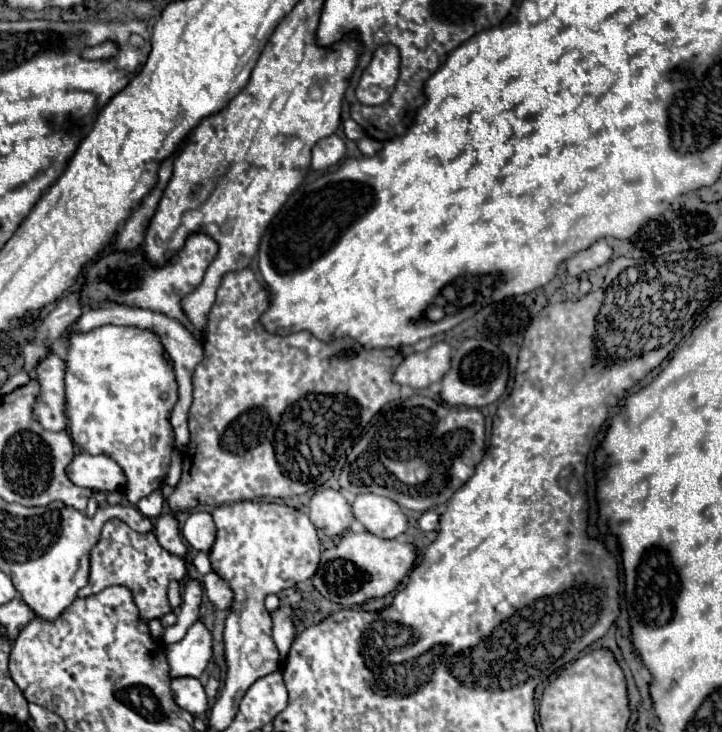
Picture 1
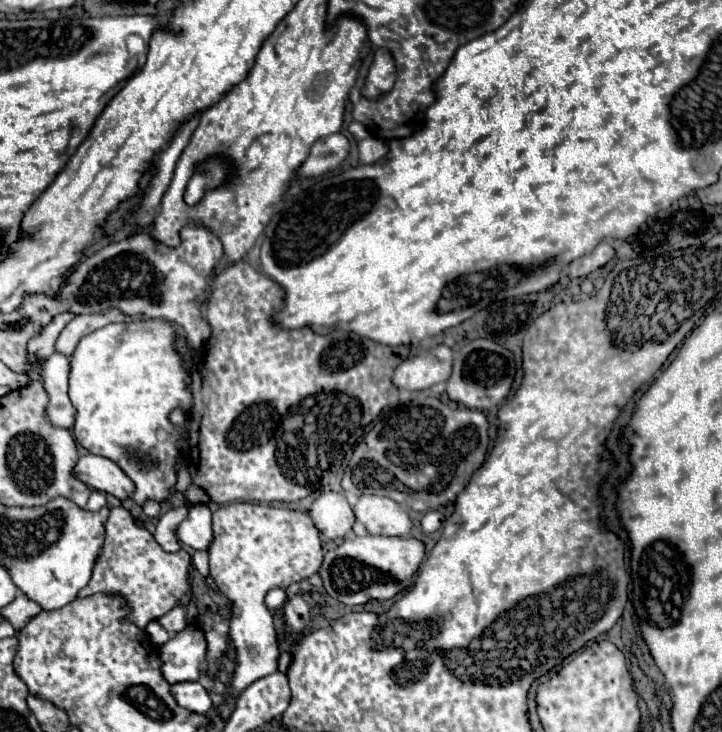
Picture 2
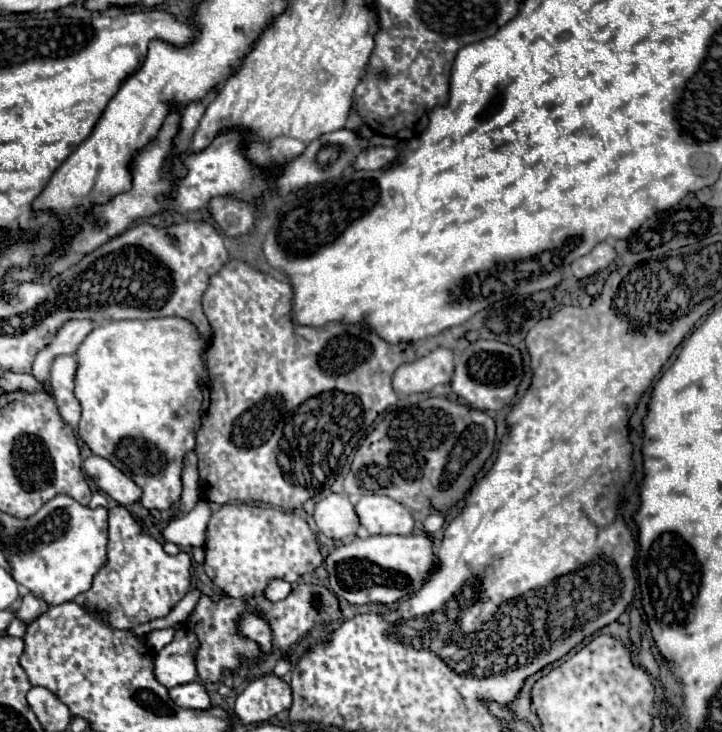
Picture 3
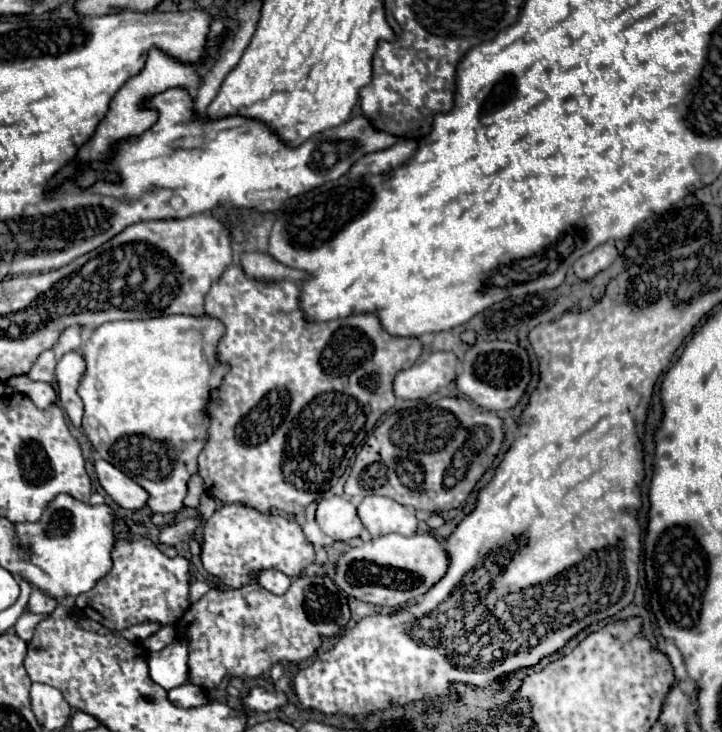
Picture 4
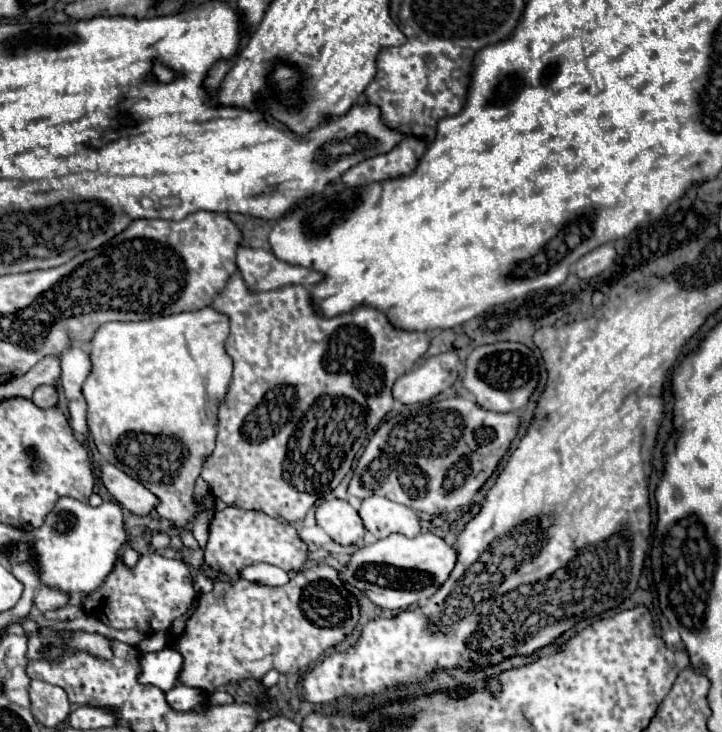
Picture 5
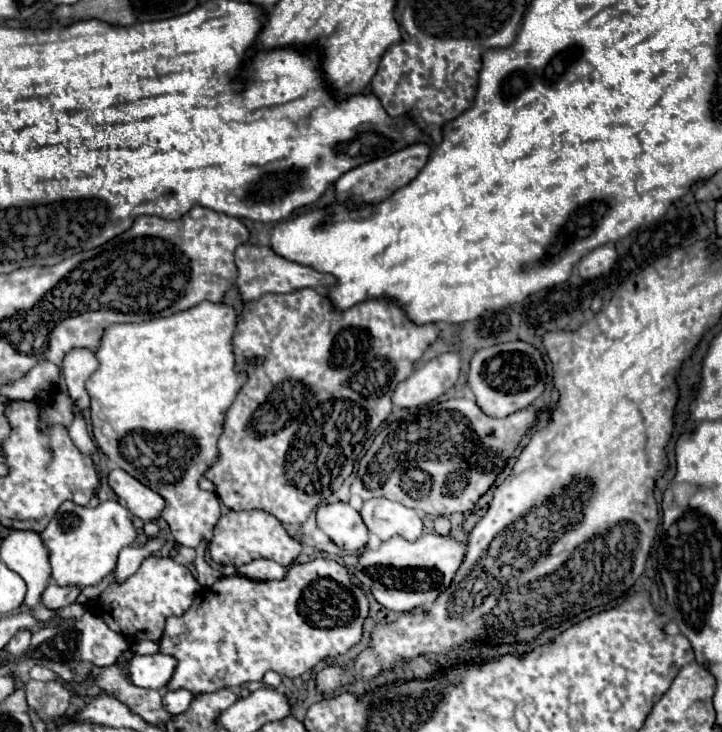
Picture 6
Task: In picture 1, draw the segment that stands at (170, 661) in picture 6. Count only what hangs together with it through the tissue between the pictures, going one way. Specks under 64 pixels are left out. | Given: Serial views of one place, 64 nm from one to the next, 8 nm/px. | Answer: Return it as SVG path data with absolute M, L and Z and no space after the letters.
M202 622L188 628L180 642L164 644L170 678L200 678L212 658L212 634Z

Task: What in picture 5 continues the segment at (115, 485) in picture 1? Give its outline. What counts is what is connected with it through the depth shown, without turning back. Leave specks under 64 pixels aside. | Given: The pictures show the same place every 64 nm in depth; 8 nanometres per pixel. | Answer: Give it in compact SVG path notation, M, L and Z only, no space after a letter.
M112 464L102 466L102 482L108 488L108 492L118 500L120 506L130 510L138 516L148 516L158 506L158 498L146 490L140 482L124 474L120 468Z

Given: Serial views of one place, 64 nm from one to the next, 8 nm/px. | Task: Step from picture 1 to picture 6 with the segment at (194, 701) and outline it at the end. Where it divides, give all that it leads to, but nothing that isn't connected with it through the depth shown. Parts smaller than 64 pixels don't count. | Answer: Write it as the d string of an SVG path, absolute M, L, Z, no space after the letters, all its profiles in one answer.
M176 690L176 692L166 692L162 698L164 710L170 714L180 714L188 708L188 704L192 702L192 694L188 690Z

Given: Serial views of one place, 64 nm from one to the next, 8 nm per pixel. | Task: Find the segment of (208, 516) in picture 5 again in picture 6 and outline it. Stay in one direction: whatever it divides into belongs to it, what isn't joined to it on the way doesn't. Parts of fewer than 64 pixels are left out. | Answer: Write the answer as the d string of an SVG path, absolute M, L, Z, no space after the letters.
M202 542L196 548L196 560L194 562L196 562L196 568L198 568L198 582L200 582L200 586L212 586L222 576L222 572L218 568L214 568L212 564L208 564L204 560L204 552L206 552L207 545L207 542Z

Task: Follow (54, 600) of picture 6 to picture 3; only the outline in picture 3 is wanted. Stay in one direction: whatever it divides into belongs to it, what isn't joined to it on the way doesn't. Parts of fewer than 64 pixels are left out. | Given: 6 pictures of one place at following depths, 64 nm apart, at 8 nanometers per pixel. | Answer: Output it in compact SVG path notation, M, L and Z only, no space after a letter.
M26 592L26 594L22 596L22 600L20 600L20 606L18 606L18 610L16 610L16 616L22 618L24 622L32 622L32 620L36 620L40 614L44 614L48 608L50 608L48 602L36 598L32 592Z

